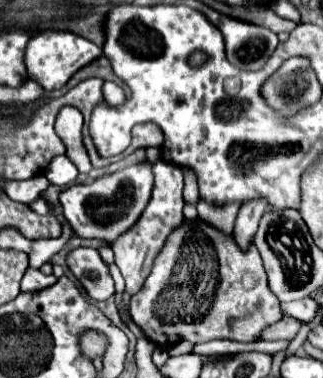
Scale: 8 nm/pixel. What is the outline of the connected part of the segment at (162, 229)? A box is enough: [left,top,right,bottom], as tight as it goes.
[111,161,183,295]

